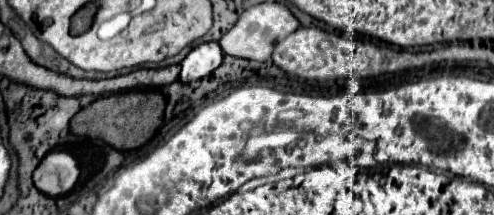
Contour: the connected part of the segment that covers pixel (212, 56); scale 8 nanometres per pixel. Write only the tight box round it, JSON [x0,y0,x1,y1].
[180,41,224,81]

